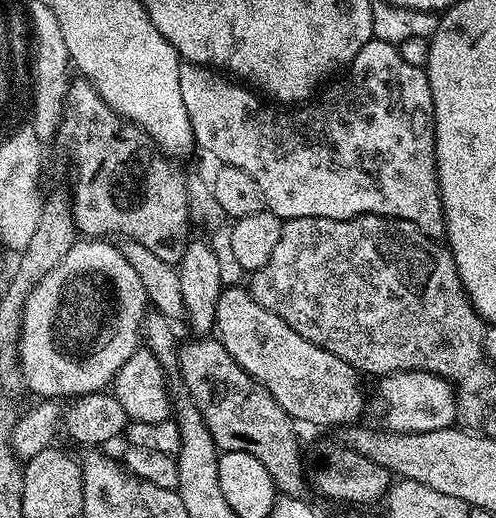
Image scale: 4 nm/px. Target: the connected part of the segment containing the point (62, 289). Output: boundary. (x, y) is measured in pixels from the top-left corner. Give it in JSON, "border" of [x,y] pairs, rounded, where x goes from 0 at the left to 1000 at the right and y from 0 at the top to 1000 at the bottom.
{"border":[[[181,463],[151,465],[149,475],[137,479],[137,494],[129,494],[129,502],[121,502],[121,510],[113,510],[113,517],[105,517],[105,525],[97,525],[89,533],[89,541],[81,541],[81,548],[73,548],[73,556],[65,556],[65,564],[48,587],[44,639],[40,641],[40,664],[36,666],[36,710],[44,718],[44,736],[50,751],[77,761],[69,764],[85,772],[137,772],[161,761],[196,761],[212,755],[228,739],[230,728],[242,718],[250,695],[258,695],[258,687],[266,687],[280,676],[282,662],[290,653],[286,625],[294,620],[298,604],[298,577],[290,541],[282,541],[282,533],[274,529],[274,517],[266,517],[266,510],[258,510],[258,502],[248,494],[244,481],[236,473],[228,475],[222,469],[228,465],[173,465]]]}

